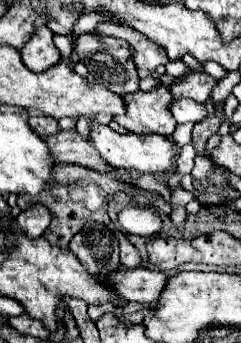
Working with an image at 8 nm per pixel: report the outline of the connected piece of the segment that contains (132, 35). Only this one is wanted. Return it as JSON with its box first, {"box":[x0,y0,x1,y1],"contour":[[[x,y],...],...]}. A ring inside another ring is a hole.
{"box":[96,23,170,77],"contour":[[[98,23],[96,25],[96,35],[114,35],[122,41],[126,41],[134,53],[134,63],[138,67],[138,75],[150,77],[150,71],[156,71],[156,67],[166,65],[170,59],[164,51],[164,47],[160,47],[158,43],[154,43],[150,37],[138,33],[136,29],[128,27],[128,25],[118,25],[118,23]]]}

